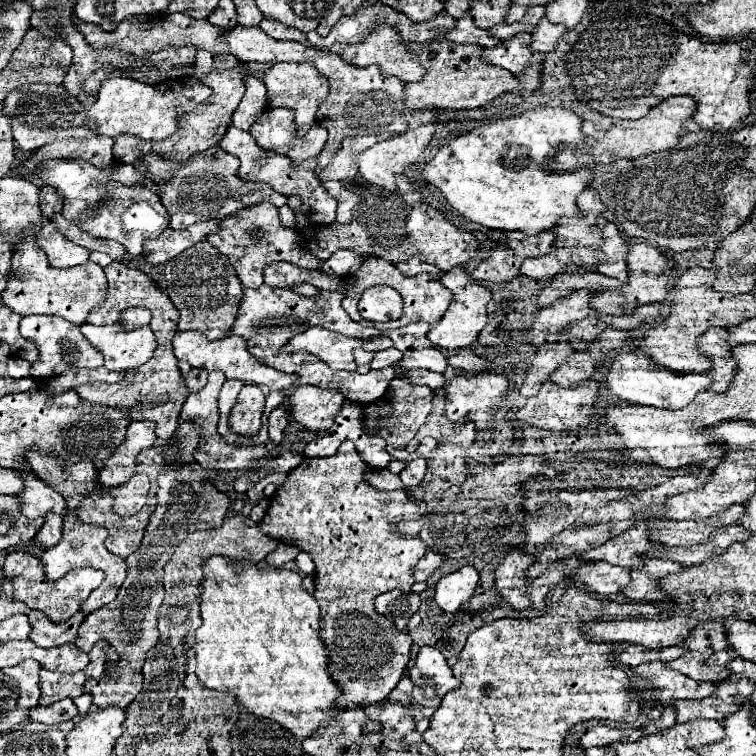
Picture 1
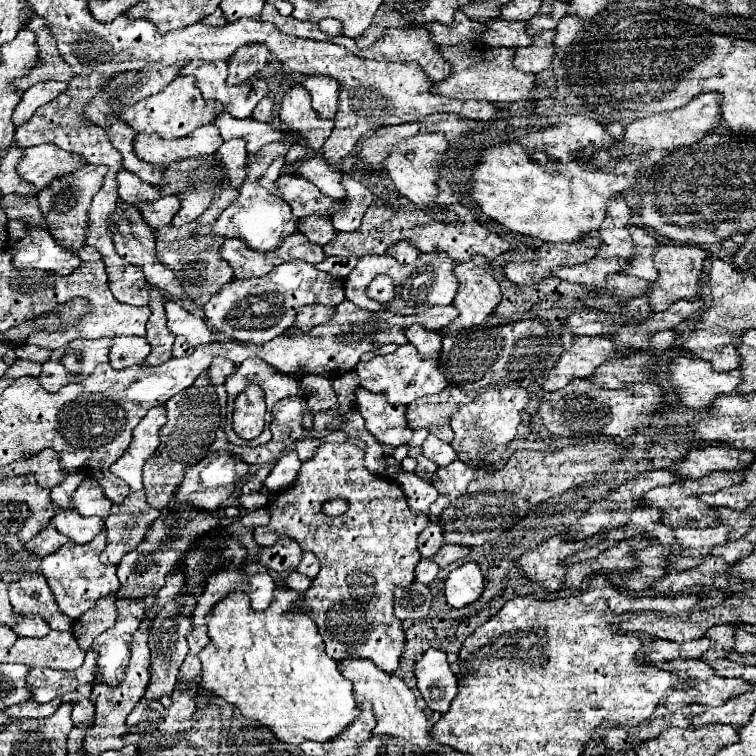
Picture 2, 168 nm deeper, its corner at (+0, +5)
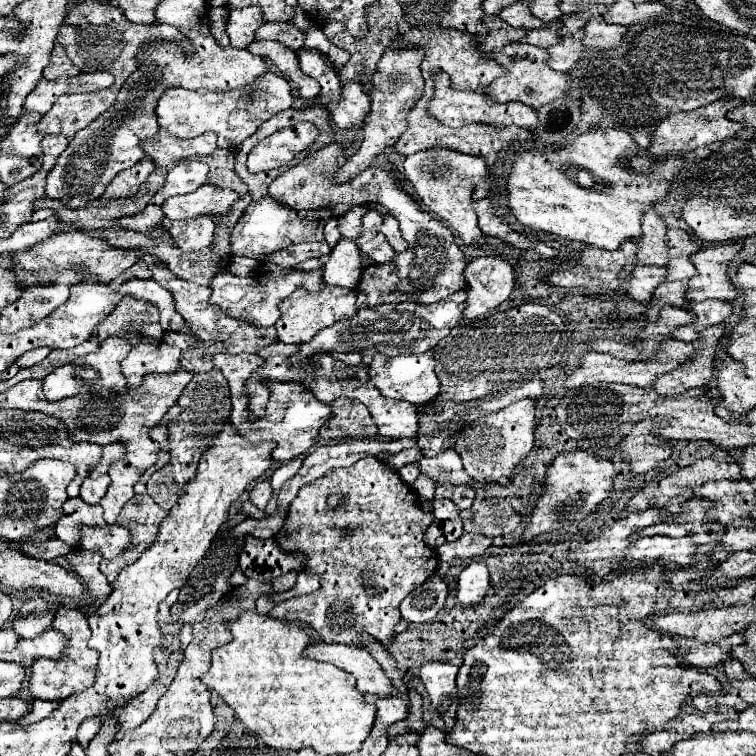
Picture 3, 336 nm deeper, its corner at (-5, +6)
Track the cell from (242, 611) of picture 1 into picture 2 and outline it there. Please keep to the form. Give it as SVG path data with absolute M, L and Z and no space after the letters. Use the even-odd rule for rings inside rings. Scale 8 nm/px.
M282 582L276 584L274 600L262 612L252 610L250 596L246 592L230 592L224 600L214 604L210 614L206 614L208 636L212 642L200 652L202 690L214 692L236 706L242 716L262 722L272 728L276 738L296 746L304 740L326 742L338 736L360 714L352 696L352 682L340 674L338 664L326 654L324 640L314 620L304 614L298 602L302 602L302 592L296 592Z

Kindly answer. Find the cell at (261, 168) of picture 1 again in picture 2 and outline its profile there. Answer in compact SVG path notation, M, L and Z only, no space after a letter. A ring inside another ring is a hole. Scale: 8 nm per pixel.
M322 156L302 160L296 176L312 182L324 196L332 200L342 200L346 196L346 190L340 184L340 170L328 166Z

